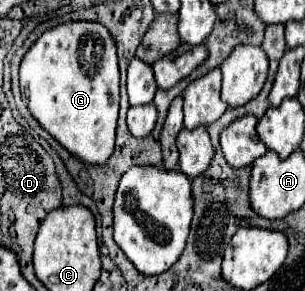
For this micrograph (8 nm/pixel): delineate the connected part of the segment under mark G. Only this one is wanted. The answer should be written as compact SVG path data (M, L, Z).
M67 22L43 32L19 68L23 100L33 118L85 164L105 164L115 148L119 68L115 40L97 22Z

